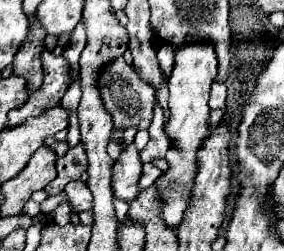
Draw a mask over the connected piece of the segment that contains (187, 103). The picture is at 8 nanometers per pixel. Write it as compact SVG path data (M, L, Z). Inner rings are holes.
M205 43L185 45L175 53L175 67L169 77L169 121L165 123L165 135L171 139L171 151L167 151L169 169L161 177L155 179L155 187L159 191L159 201L163 203L161 215L167 227L173 231L179 229L183 215L191 203L191 187L197 175L197 153L211 133L209 115L211 109L207 105L213 77L217 75L217 57L215 51Z

